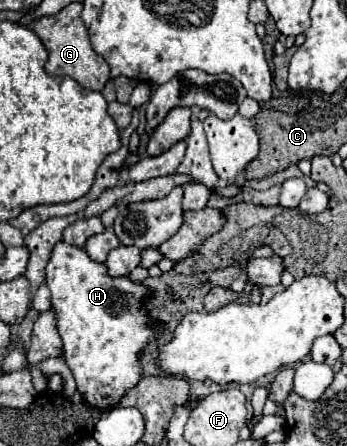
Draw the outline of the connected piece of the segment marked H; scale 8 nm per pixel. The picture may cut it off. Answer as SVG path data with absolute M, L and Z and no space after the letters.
M67 243L55 245L45 271L47 271L47 287L51 291L51 307L57 315L57 331L63 341L59 359L65 361L67 367L71 369L77 383L77 391L81 393L87 405L101 411L115 409L121 397L139 383L143 349L165 327L161 321L153 319L143 307L143 297L151 297L153 289L145 287L143 283L135 283L129 277L111 277L107 273L105 263L97 263L89 259L85 249Z

